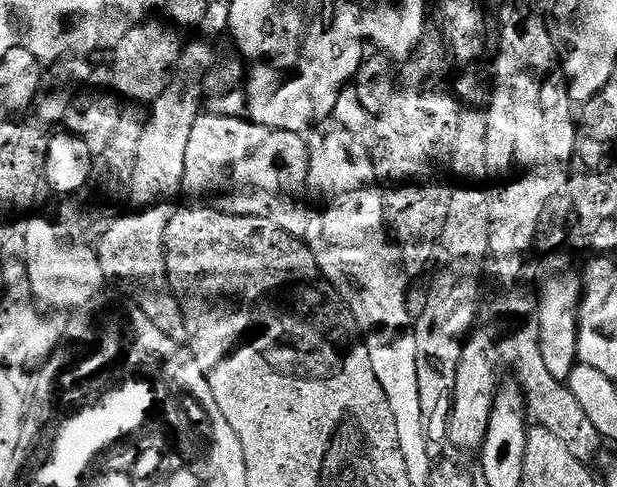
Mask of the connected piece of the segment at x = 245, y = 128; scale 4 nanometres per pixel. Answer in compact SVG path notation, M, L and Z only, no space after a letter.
M202 113L195 121L195 129L191 129L191 141L187 144L187 165L185 166L185 186L184 194L188 195L205 195L204 202L213 207L216 211L224 211L226 215L246 215L247 217L267 217L279 225L287 233L294 235L296 239L304 239L307 233L307 224L311 222L309 212L310 204L307 202L307 192L309 189L309 149L310 144L305 143L306 136L296 131L276 131L270 127L264 127L254 123L245 117L219 117Z

